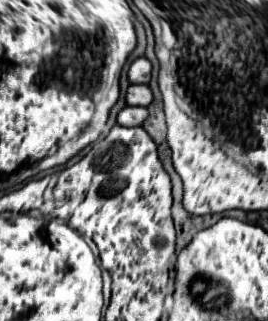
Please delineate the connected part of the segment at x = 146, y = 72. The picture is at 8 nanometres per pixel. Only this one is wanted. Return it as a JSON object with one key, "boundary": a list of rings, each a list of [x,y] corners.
{"boundary":[[[138,57],[128,71],[130,83],[150,83],[152,77],[152,63],[146,57]]]}

